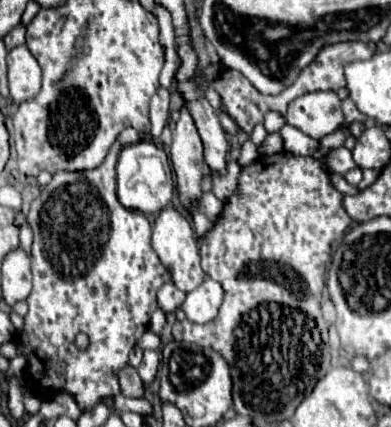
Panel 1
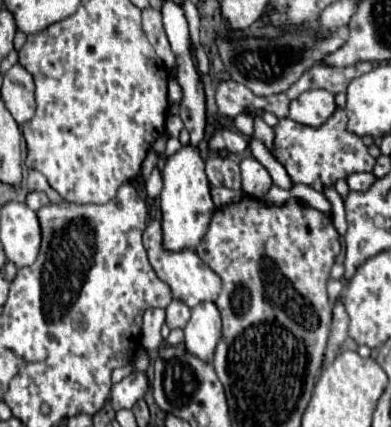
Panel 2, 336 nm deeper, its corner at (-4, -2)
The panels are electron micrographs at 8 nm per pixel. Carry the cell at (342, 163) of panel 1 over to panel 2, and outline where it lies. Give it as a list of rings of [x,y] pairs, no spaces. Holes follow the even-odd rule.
[[[361,172],[361,174],[351,174],[347,178],[347,184],[351,190],[357,190],[357,192],[365,192],[371,188],[371,184],[375,182],[375,176],[373,174],[367,174],[367,172]]]

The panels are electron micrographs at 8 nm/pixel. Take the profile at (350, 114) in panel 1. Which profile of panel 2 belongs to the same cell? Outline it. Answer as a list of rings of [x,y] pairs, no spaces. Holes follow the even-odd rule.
[[[337,108],[333,116],[319,128],[303,126],[291,118],[281,118],[273,130],[275,140],[271,154],[285,166],[293,184],[307,184],[313,190],[323,192],[325,188],[335,186],[337,180],[347,178],[353,172],[373,172],[375,158],[371,158],[367,146],[359,136],[347,132],[347,116],[341,108]]]

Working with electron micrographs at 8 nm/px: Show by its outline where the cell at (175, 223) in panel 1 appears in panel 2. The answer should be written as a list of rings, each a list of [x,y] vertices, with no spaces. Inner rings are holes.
[[[151,222],[143,232],[143,246],[149,256],[149,264],[153,266],[155,274],[171,288],[171,294],[175,300],[181,300],[189,308],[201,304],[201,302],[215,302],[221,290],[221,278],[201,262],[201,258],[193,250],[181,250],[181,252],[167,252],[161,248],[161,226],[159,222]]]

